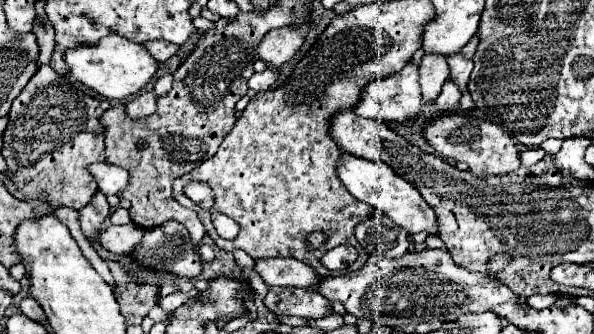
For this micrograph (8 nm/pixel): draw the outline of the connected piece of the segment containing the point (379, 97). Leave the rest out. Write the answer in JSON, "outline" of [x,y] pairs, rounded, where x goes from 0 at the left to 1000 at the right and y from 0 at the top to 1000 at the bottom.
{"outline":[[[685,192],[675,216],[631,240],[621,257],[611,263],[608,281],[608,305],[601,311],[598,335],[611,353],[631,353],[631,359],[645,359],[658,377],[695,377],[705,335],[709,335],[709,275],[705,275],[705,251],[702,251],[702,198]]]}

